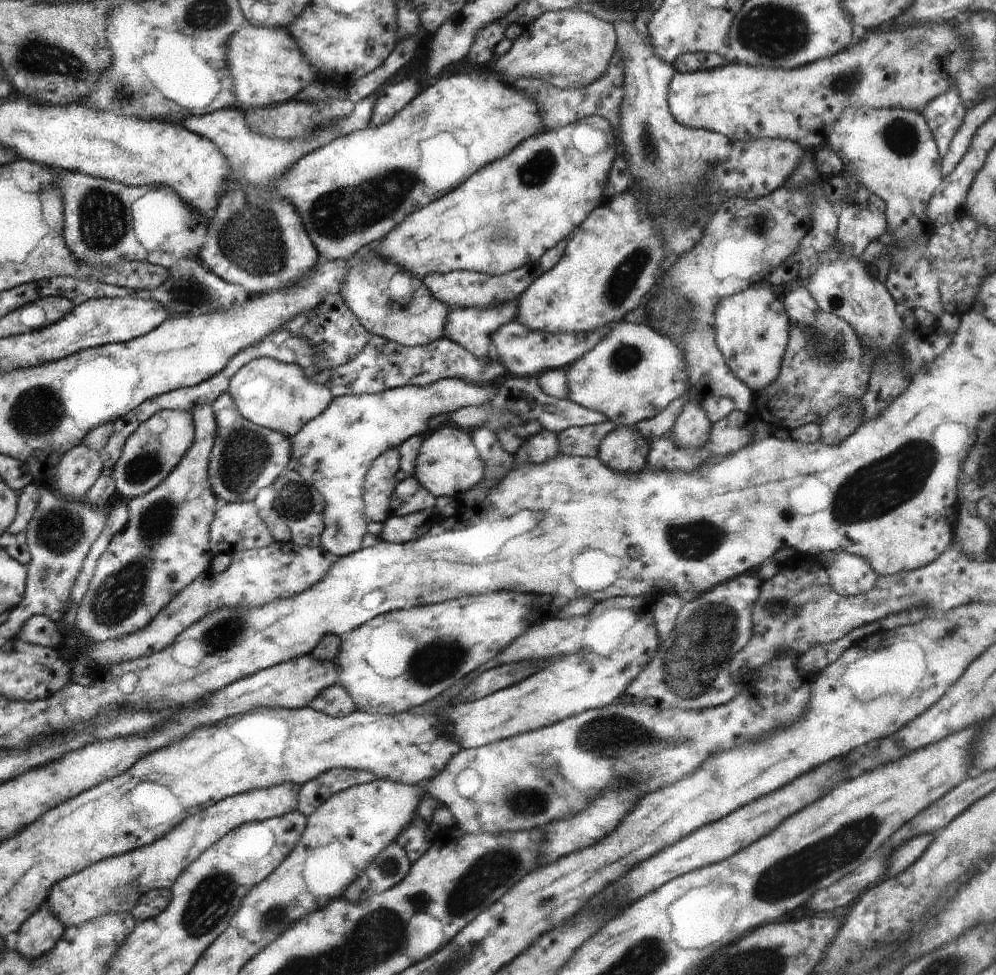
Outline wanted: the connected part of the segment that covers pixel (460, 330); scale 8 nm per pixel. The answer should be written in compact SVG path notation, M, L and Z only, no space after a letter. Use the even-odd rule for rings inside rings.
M518 297L486 307L451 308L446 337L456 340L474 358L489 359L490 334L514 321Z

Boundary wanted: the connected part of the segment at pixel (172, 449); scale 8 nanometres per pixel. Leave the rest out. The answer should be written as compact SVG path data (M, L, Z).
M165 409L134 430L112 471L115 488L124 498L130 500L149 494L176 469L194 441L192 418L190 410Z

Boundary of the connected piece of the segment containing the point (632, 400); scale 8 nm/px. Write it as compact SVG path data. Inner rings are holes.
M619 321L590 352L566 371L568 399L604 414L617 426L635 426L653 418L681 397L689 377L684 354L677 344L651 324Z

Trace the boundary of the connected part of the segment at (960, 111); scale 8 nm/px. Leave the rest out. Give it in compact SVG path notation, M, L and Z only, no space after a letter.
M952 86L946 92L942 92L940 96L932 98L922 110L922 118L926 120L928 130L934 138L934 142L936 142L942 158L947 153L947 148L953 136L962 126L965 112L964 102L958 94L957 86Z

